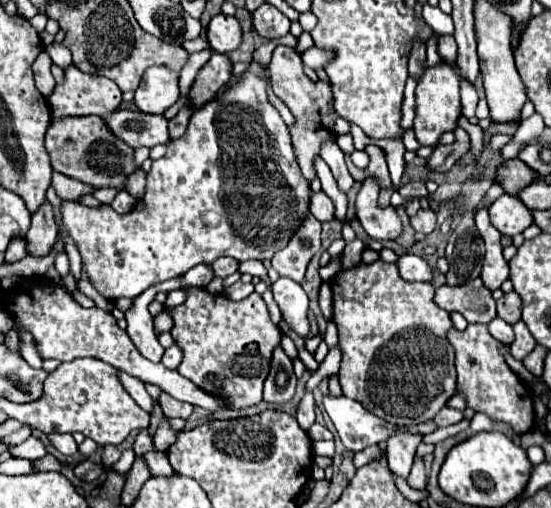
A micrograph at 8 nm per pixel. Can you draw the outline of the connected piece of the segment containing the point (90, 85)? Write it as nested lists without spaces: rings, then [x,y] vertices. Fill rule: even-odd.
[[[70,65],[64,71],[64,81],[60,85],[54,87],[52,95],[48,97],[48,105],[50,105],[50,113],[54,119],[60,117],[78,117],[78,115],[110,115],[112,111],[116,111],[122,103],[122,91],[118,89],[118,85],[106,77],[98,77],[98,75],[88,75],[78,71],[74,65]]]

